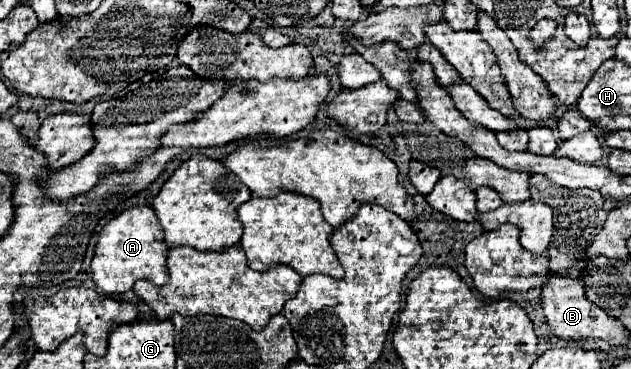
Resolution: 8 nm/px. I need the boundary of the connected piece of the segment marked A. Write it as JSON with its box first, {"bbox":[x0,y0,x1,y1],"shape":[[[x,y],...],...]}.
{"bbox":[92,206,168,294],"shape":[[[134,206],[112,218],[100,232],[100,242],[96,244],[96,254],[92,260],[94,284],[106,294],[124,294],[136,280],[150,280],[164,286],[168,282],[166,256],[168,246],[164,242],[164,230],[154,210],[148,206]]]}

